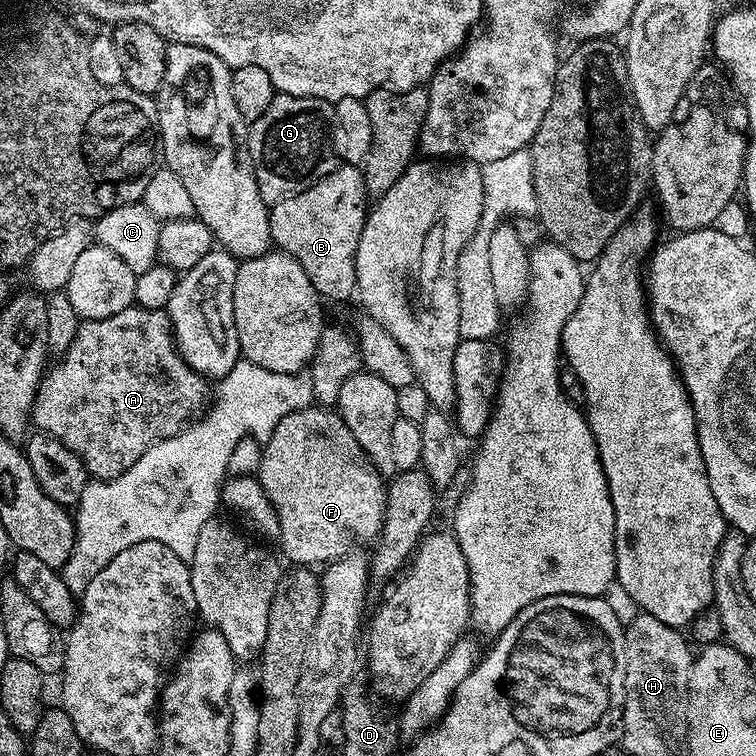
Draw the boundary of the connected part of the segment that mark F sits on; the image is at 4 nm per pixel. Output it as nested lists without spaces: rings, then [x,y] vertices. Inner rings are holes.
[[[313,406],[311,408],[303,408],[297,412],[291,412],[282,417],[278,422],[278,426],[271,428],[267,436],[268,441],[264,444],[264,453],[260,456],[258,479],[260,485],[264,488],[264,493],[271,500],[272,507],[276,510],[278,526],[280,527],[278,533],[280,548],[292,559],[291,563],[296,566],[317,566],[316,564],[324,566],[331,561],[340,559],[342,556],[349,555],[353,551],[352,543],[355,540],[360,544],[371,545],[376,537],[380,535],[382,522],[384,521],[384,512],[388,509],[386,480],[382,473],[372,465],[372,459],[362,450],[362,446],[358,446],[358,441],[354,438],[350,426],[346,426],[346,422],[340,417],[339,411],[333,410],[328,406]]]

